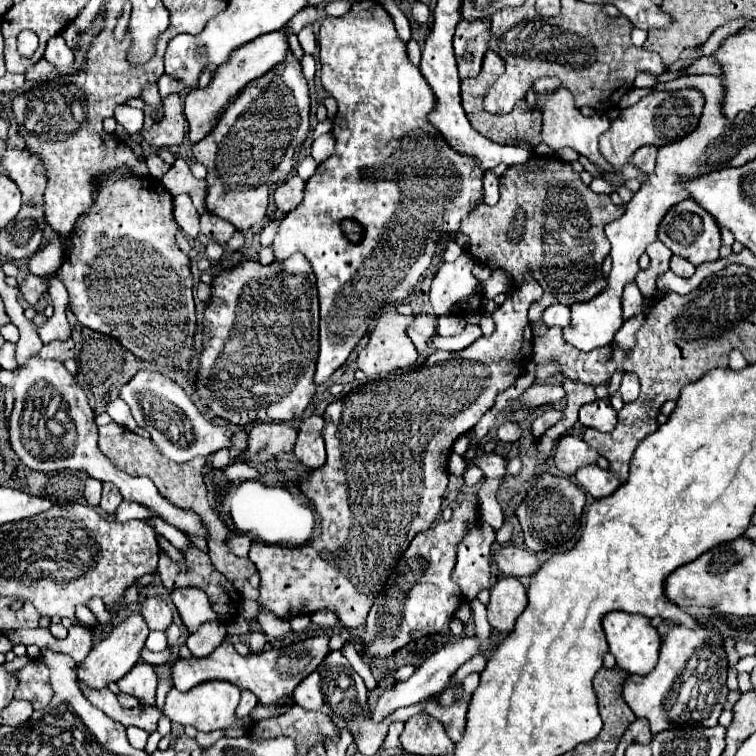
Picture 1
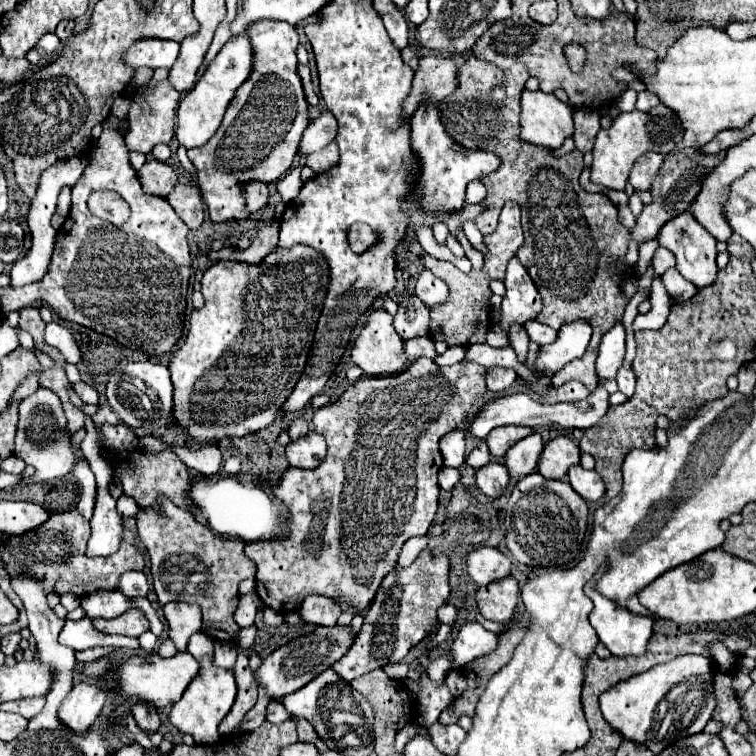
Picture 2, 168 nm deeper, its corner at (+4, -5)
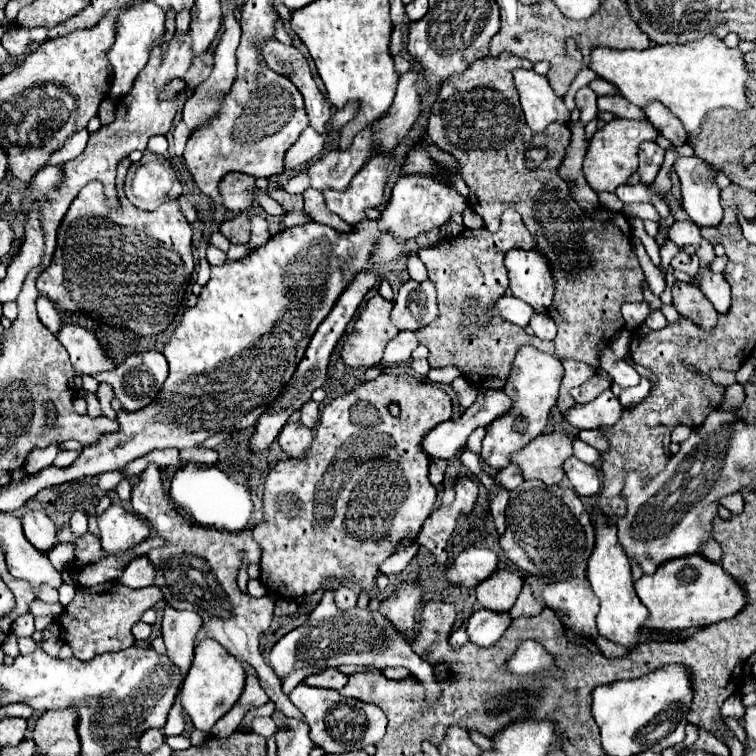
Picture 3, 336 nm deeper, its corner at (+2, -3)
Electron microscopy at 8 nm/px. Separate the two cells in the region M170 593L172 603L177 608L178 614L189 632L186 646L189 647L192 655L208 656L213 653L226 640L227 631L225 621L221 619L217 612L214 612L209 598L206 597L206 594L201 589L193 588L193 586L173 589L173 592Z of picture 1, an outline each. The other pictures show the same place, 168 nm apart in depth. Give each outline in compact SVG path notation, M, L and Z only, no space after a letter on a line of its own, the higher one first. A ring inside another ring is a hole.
M188 586L188 588L173 589L170 593L172 603L177 608L189 634L196 633L203 623L222 621L201 589Z
M225 621L203 623L196 633L190 633L186 639L193 656L208 656L226 640Z

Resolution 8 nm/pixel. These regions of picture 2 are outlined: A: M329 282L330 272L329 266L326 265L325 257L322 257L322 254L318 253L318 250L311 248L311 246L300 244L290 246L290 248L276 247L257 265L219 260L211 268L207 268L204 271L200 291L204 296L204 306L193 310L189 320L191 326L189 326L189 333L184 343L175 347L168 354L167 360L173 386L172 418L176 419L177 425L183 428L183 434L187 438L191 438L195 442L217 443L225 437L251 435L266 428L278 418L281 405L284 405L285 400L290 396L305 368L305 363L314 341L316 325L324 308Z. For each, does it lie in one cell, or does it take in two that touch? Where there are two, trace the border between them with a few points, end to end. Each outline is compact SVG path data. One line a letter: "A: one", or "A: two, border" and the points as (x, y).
A: one

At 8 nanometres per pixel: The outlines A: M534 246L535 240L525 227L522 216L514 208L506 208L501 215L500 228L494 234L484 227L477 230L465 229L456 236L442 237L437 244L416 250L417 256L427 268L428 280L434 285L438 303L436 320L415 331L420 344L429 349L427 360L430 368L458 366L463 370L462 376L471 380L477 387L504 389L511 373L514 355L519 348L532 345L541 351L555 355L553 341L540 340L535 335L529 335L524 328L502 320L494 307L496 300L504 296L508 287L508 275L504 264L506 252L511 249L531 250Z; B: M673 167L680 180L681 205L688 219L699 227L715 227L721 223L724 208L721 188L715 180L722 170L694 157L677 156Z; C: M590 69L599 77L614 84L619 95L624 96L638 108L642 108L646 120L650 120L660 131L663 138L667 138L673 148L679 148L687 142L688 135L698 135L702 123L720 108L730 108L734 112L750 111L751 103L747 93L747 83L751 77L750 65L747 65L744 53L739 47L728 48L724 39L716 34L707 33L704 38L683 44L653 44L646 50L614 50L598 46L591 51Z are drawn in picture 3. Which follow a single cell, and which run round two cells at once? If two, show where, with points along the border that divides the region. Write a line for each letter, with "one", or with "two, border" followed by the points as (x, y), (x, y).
A: one
B: one
C: two, border (642, 109), (650, 101), (657, 100), (671, 112), (688, 134)

